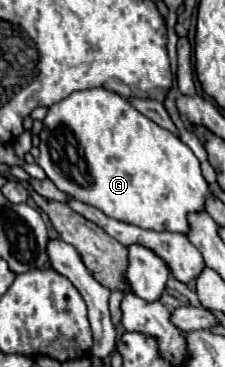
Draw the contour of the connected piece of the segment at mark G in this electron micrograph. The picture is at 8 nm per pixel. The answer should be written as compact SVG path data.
M102 87L82 89L50 105L42 123L44 129L40 131L38 165L60 191L100 209L112 219L132 223L142 229L188 233L186 213L200 211L204 207L208 183L202 177L200 161L176 135L144 117L128 99Z

